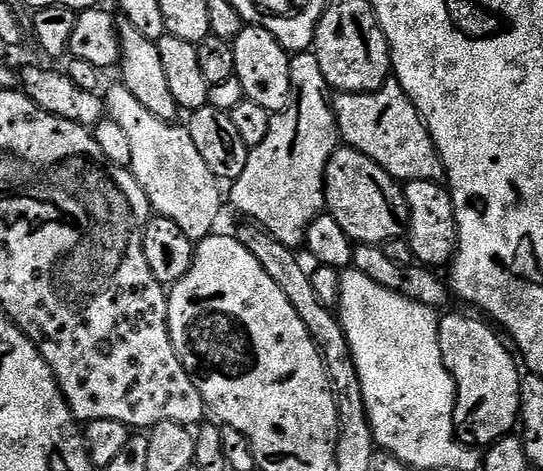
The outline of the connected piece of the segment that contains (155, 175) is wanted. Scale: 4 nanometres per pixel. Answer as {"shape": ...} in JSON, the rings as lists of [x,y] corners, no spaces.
{"shape":[[[116,84],[109,91],[104,91],[103,101],[108,117],[113,118],[115,124],[123,127],[123,133],[131,143],[131,164],[128,169],[133,171],[139,188],[143,188],[152,213],[167,220],[175,220],[175,224],[179,224],[179,228],[183,228],[183,232],[187,232],[187,236],[195,244],[214,233],[218,229],[217,217],[221,214],[221,198],[223,202],[222,183],[213,175],[211,168],[207,168],[203,156],[199,156],[188,129],[184,125],[179,126],[176,121],[159,119],[147,108],[143,108],[122,84]]]}

